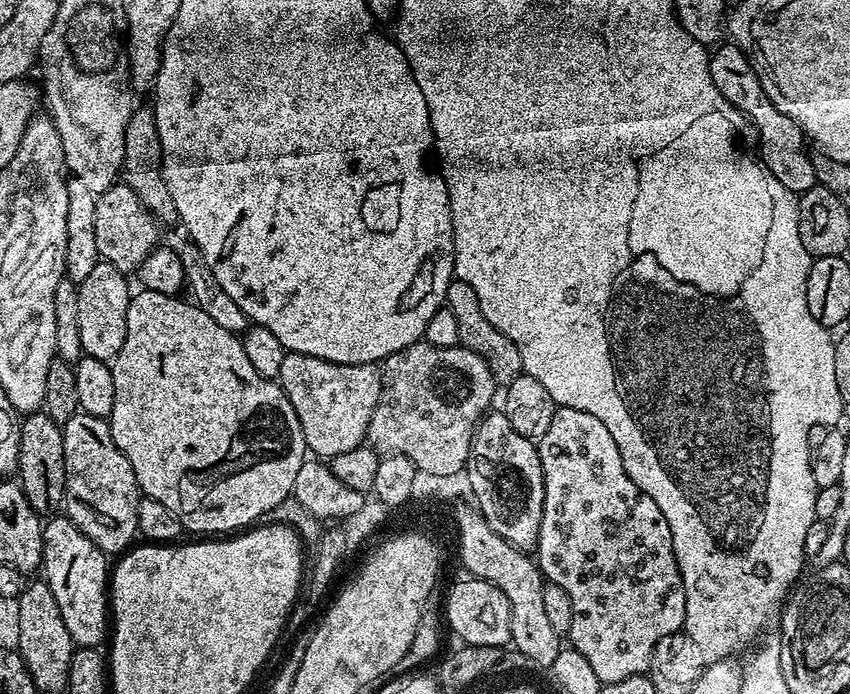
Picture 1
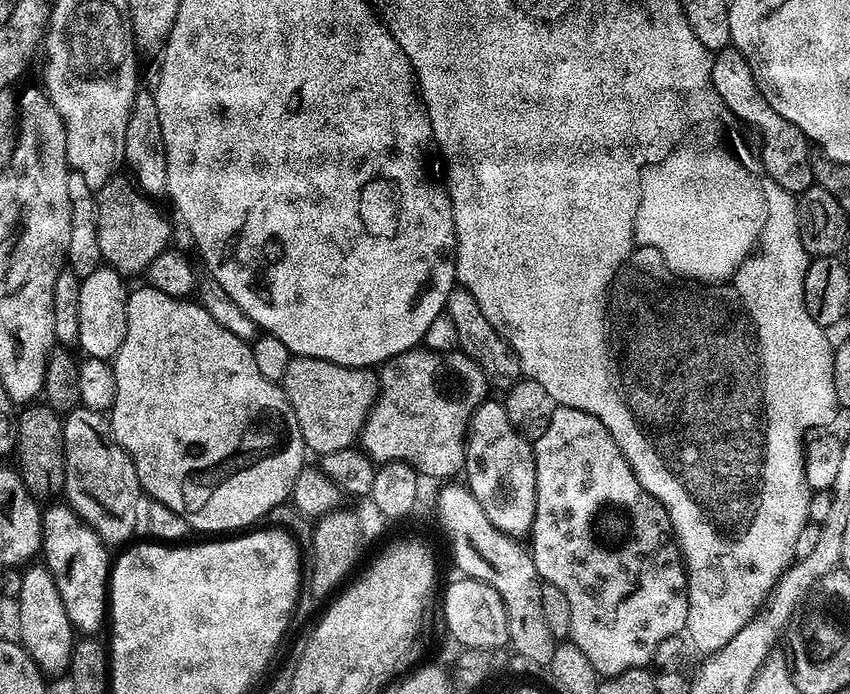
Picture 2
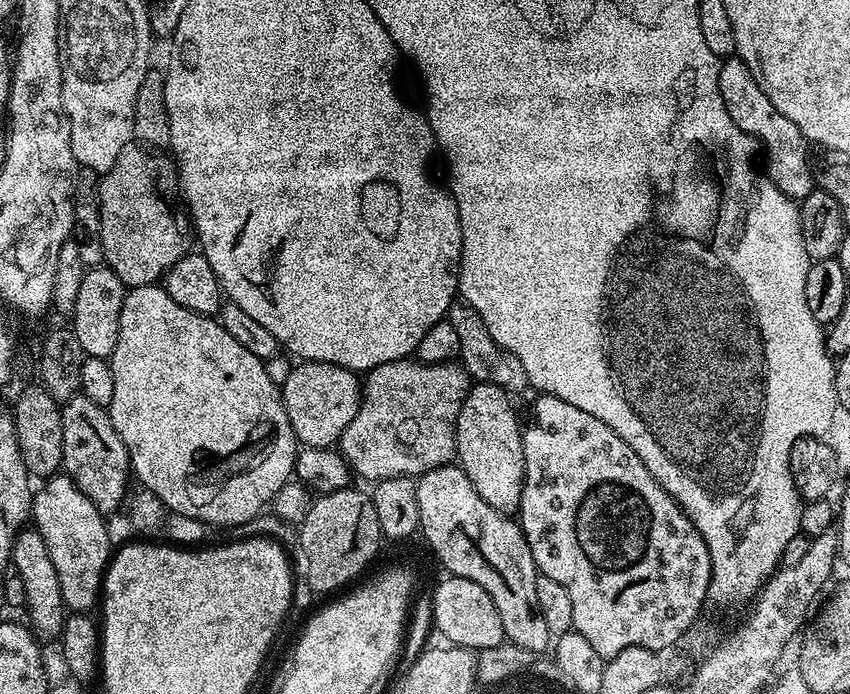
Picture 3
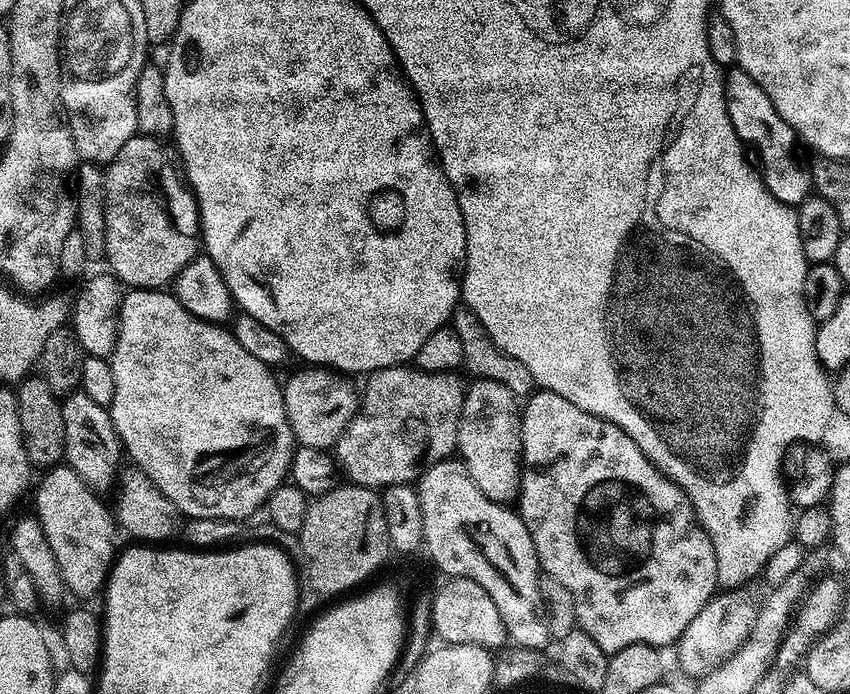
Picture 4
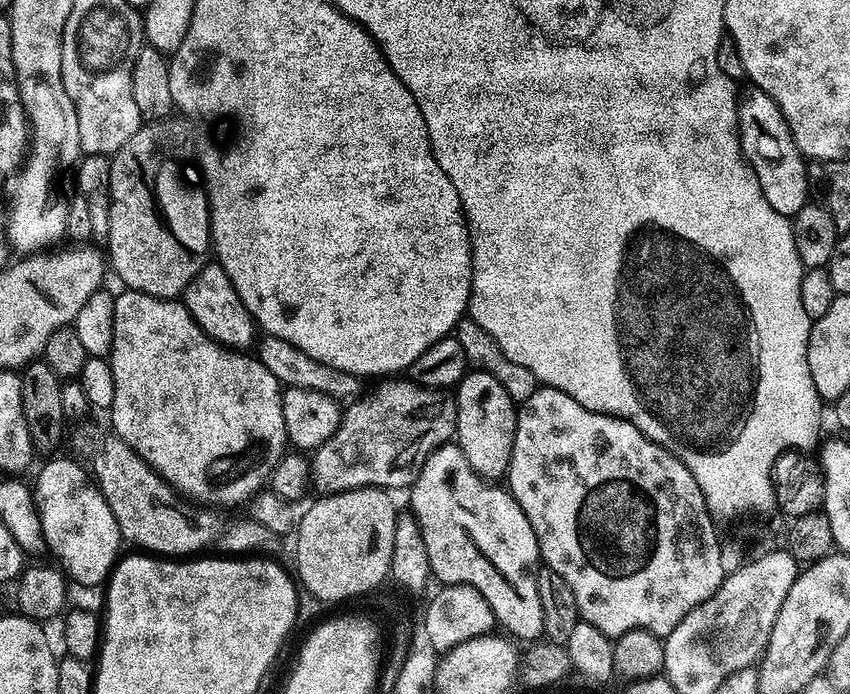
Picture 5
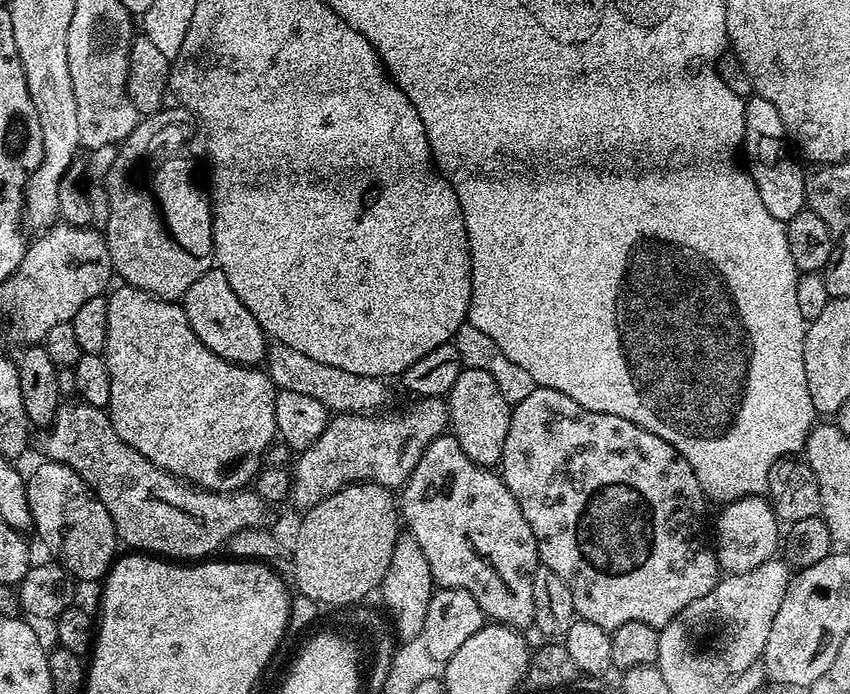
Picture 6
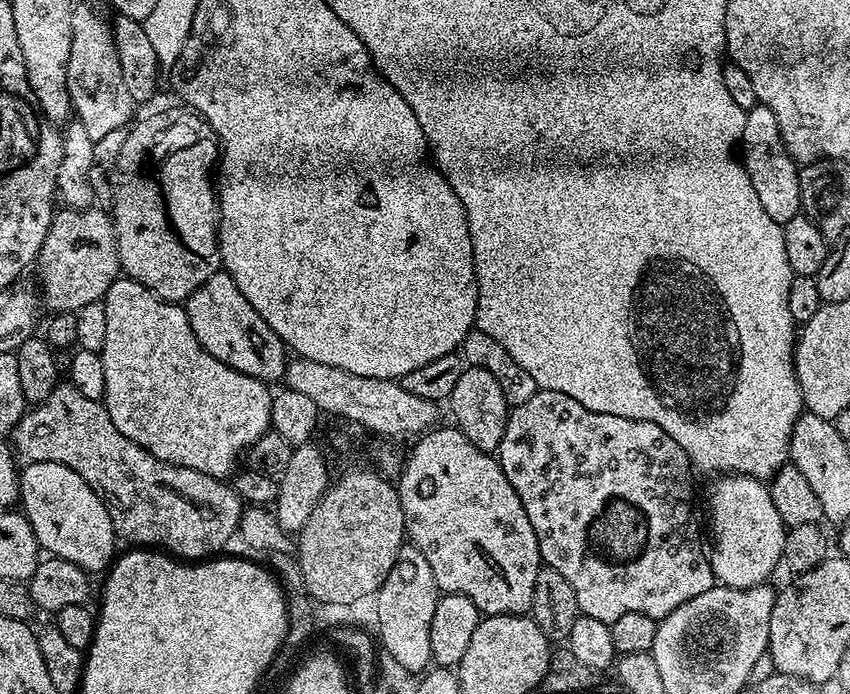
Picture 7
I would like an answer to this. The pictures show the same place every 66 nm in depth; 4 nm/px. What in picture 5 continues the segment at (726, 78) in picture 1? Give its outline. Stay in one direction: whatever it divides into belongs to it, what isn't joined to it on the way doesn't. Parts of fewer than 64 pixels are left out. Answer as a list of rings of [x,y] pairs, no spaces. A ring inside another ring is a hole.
[[[748,86],[745,92],[743,89],[736,102],[736,127],[740,133],[740,149],[758,178],[758,186],[762,186],[766,202],[770,202],[778,214],[795,216],[810,200],[808,164],[774,98],[755,86]]]

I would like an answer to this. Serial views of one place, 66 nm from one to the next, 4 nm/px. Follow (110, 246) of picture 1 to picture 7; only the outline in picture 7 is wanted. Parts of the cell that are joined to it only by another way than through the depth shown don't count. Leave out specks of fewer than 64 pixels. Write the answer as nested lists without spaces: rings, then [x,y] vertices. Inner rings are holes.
[[[168,108],[168,116],[160,116],[156,110],[152,110],[148,116],[138,120],[128,128],[122,154],[118,154],[115,164],[110,168],[110,215],[116,231],[120,270],[127,279],[149,288],[158,300],[187,302],[190,294],[194,294],[194,290],[198,290],[198,286],[202,286],[202,282],[206,282],[206,278],[212,276],[213,265],[208,258],[191,253],[179,240],[171,221],[168,220],[167,210],[157,185],[153,181],[152,185],[144,177],[144,163],[153,151],[152,140],[156,140],[156,136],[160,136],[160,132],[164,132],[164,128],[168,128],[172,120],[176,120],[176,112],[171,112]]]

